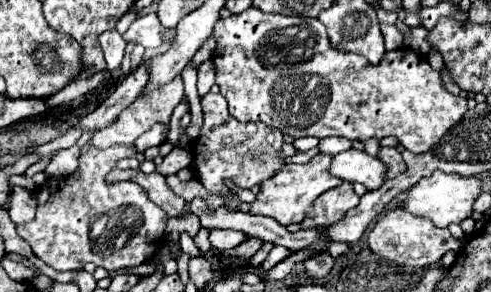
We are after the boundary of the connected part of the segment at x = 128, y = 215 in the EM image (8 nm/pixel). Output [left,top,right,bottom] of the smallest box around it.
[17,145,167,273]

